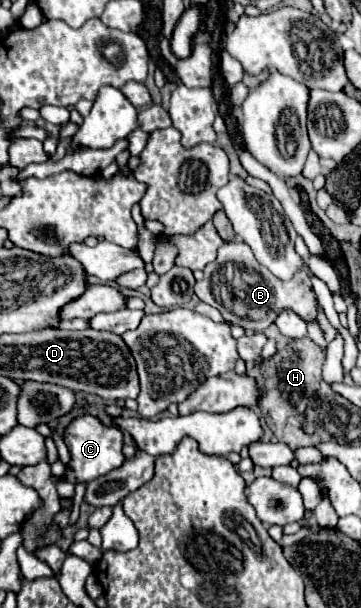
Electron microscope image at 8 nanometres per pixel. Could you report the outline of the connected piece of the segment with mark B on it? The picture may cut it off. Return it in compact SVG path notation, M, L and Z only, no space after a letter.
M234 238L232 242L224 242L220 246L218 258L206 266L204 278L194 286L194 294L210 306L214 306L214 300L222 302L224 306L214 308L218 308L226 320L244 326L244 330L260 332L268 328L276 314L284 308L292 308L302 320L316 320L316 294L312 290L308 272L308 268L300 270L292 280L282 282L254 258L248 244L244 244L240 238Z

